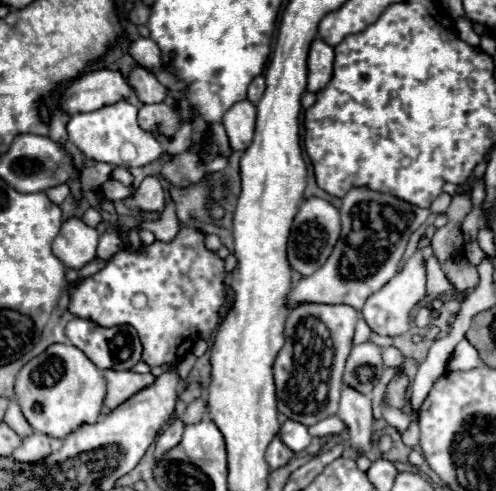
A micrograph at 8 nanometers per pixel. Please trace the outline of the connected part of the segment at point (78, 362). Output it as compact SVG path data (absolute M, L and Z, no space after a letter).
M52 344L40 356L22 366L16 374L14 394L22 414L36 432L64 438L72 428L98 420L106 396L106 384L102 370L98 370L82 350L72 344Z

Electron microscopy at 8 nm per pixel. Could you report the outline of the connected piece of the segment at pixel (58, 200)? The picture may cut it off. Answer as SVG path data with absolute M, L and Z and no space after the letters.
M60 184L60 186L56 186L56 188L48 188L46 194L48 194L48 198L50 198L54 204L62 204L64 198L70 194L70 188L68 188L68 184Z

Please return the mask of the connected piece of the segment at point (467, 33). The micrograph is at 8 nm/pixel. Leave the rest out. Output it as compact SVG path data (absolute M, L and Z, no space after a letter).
M456 18L456 20L454 20L454 26L456 26L458 36L460 36L466 44L470 44L470 46L476 48L476 50L480 50L480 36L472 30L470 20L466 20L466 18Z

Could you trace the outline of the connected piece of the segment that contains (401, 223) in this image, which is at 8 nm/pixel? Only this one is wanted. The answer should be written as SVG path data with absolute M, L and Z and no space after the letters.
M366 186L362 188L352 188L346 192L346 196L342 198L342 234L338 244L334 246L330 258L312 274L302 278L286 296L286 308L296 308L300 304L308 304L308 302L316 302L316 304L346 304L352 306L356 310L362 310L364 302L376 292L376 288L382 288L396 272L398 272L398 264L402 260L402 254L406 250L408 238L410 234L422 224L426 222L430 210L418 208L414 204L408 204L392 194L382 194L382 192L374 192Z

